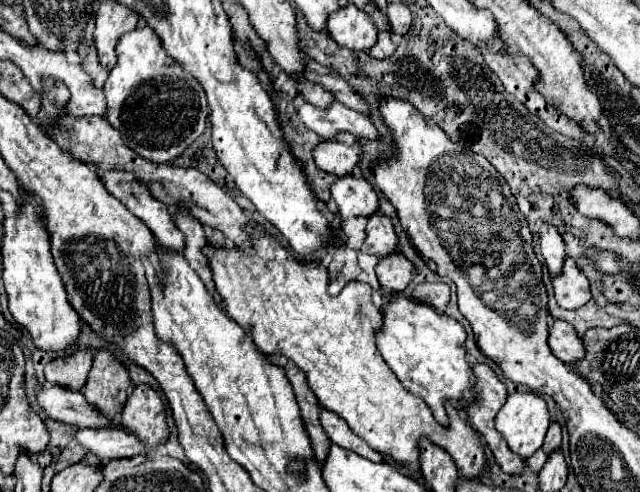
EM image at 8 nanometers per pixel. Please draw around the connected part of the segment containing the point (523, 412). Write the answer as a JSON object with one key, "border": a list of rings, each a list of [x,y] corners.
{"border":[[[533,392],[511,394],[495,418],[497,430],[521,458],[529,458],[543,446],[549,422],[545,400]]]}

